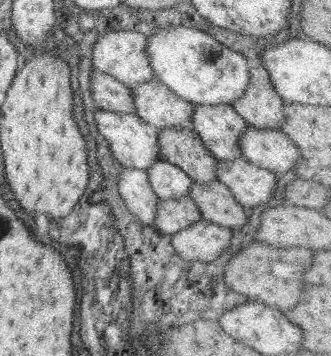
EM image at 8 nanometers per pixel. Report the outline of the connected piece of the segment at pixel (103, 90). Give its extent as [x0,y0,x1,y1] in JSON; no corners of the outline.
[89,69,136,113]

